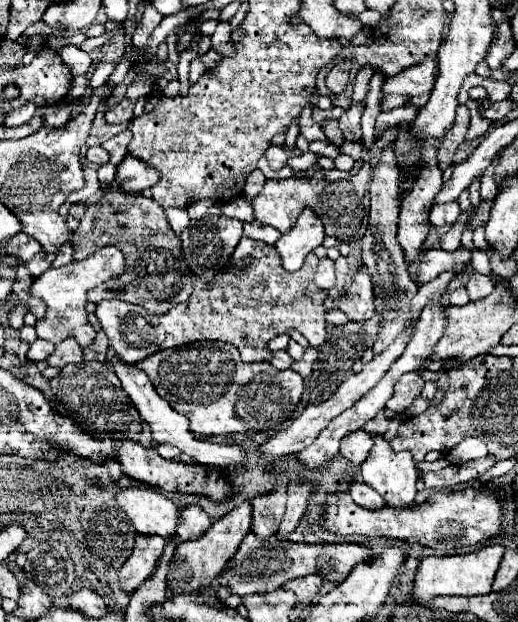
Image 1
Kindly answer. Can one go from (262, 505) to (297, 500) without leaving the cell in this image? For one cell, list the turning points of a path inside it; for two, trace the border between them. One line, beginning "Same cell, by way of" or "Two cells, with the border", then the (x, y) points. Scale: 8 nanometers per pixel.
Two cells, with the border (276, 535), (279, 526), (281, 525), (281, 520), (283, 520), (286, 512), (286, 501), (288, 496), (287, 485)

